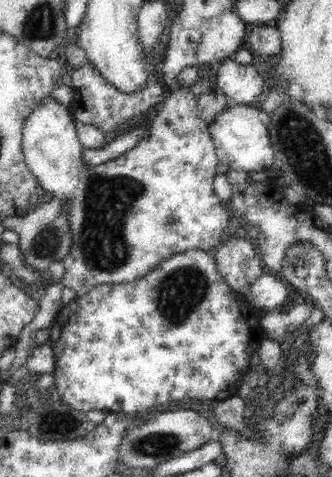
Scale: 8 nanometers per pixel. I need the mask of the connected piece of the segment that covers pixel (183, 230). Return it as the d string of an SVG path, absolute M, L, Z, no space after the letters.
M180 86L177 89L171 90L159 108L152 114L151 120L152 122L150 123L147 135L145 135L145 139L139 140L139 143L132 149L129 149L125 155L119 155L116 159L99 165L93 171L93 168L89 168L85 164L85 160L83 160L84 148L78 139L72 111L68 106L59 104L52 94L49 94L34 109L34 112L25 118L22 127L22 151L24 152L25 164L36 178L37 183L41 185L43 191L51 193L52 199L62 201L64 209L68 212L67 221L69 222L69 230L71 230L71 244L68 254L62 259L64 263L64 277L60 283L63 287L75 291L75 294L78 296L87 293L92 287L101 284L121 284L138 281L140 277L144 277L149 271L155 270L155 267L158 267L164 259L187 250L199 249L214 254L216 247L226 237L225 232L230 221L229 208L226 202L221 200L215 194L215 190L213 190L213 181L221 172L221 164L218 161L215 145L209 133L209 124L200 115L198 101L195 100L195 95L191 92L191 89L187 86Z

